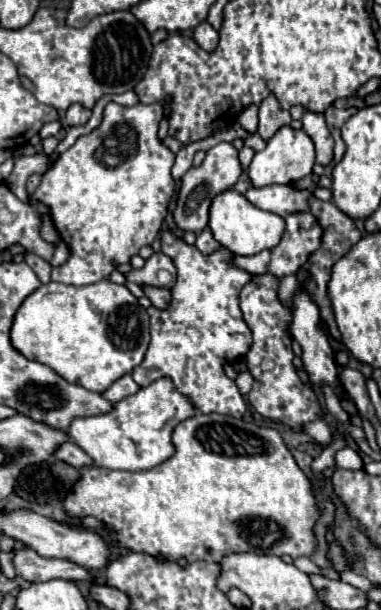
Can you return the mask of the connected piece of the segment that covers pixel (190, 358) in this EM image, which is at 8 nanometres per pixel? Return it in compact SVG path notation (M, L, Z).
M170 232L162 234L162 252L174 260L174 266L178 270L176 284L170 290L172 304L166 310L148 308L152 340L150 340L150 346L146 350L142 364L132 370L132 378L138 386L148 386L158 378L170 378L174 382L176 390L182 396L186 396L198 412L204 412L204 414L218 412L218 414L228 414L232 418L242 418L246 412L246 404L244 404L244 398L238 392L234 380L230 380L224 374L224 362L244 356L252 344L252 332L244 324L244 318L242 318L242 312L238 306L240 288L252 276L248 276L248 272L240 272L240 268L232 266L232 262L230 262L232 254L226 248L220 248L220 252L212 252L212 256L200 256L200 252L196 252L196 246L184 244L184 240L174 238Z

